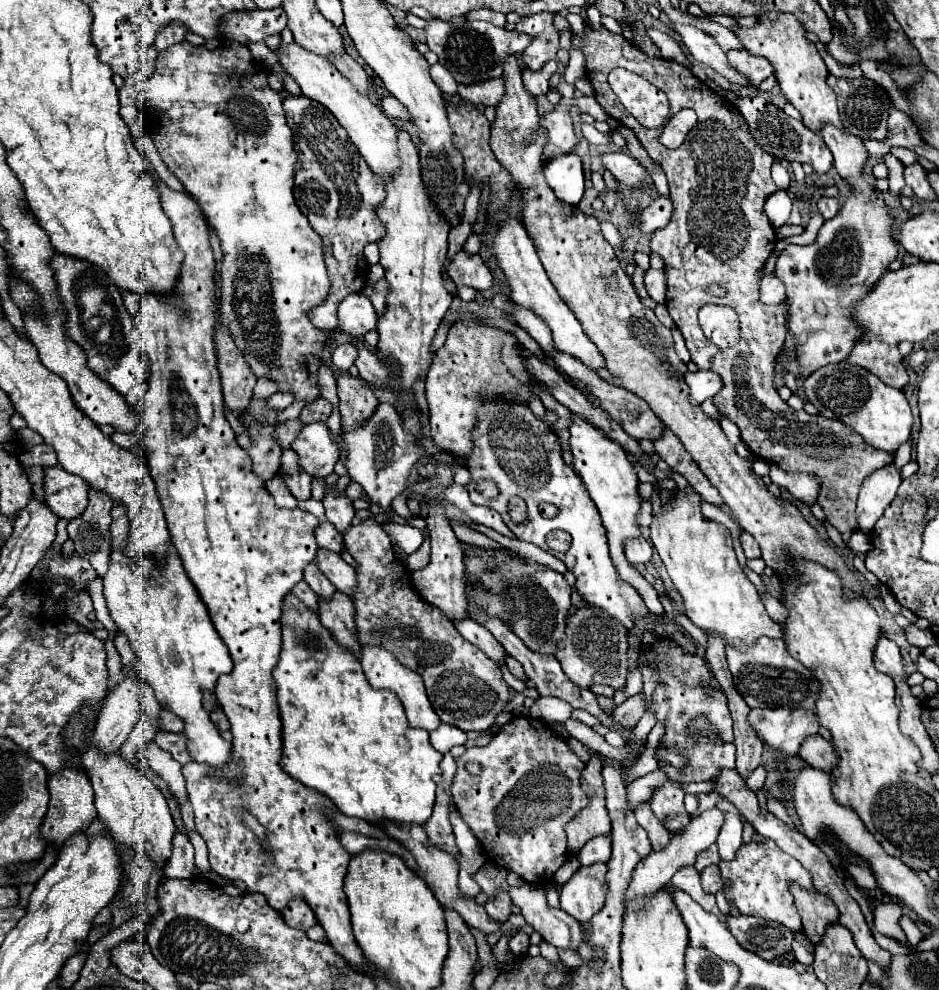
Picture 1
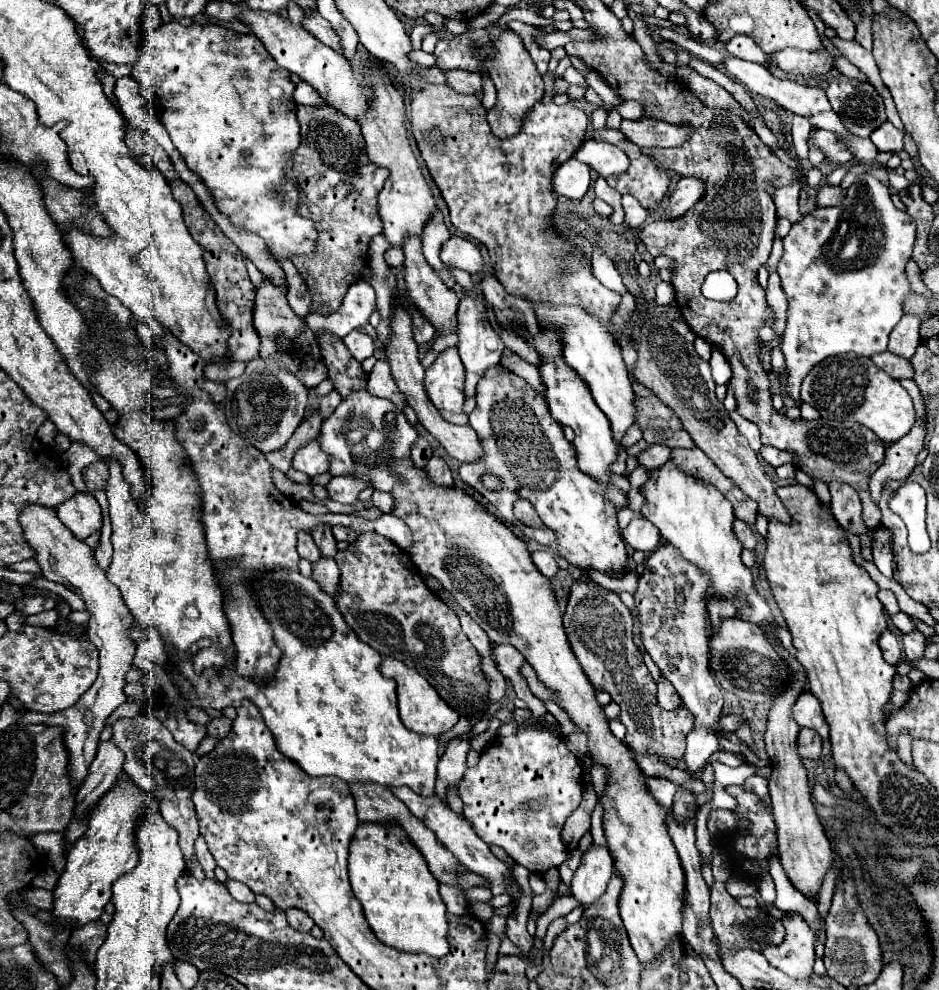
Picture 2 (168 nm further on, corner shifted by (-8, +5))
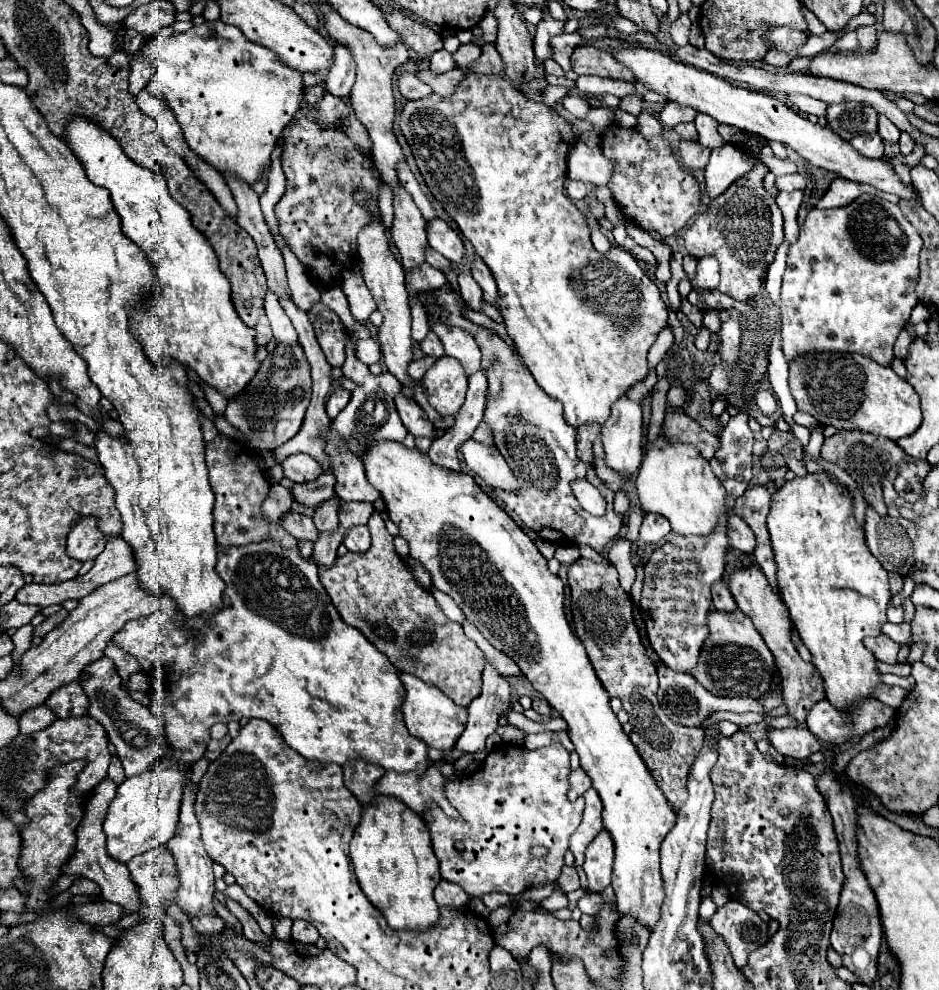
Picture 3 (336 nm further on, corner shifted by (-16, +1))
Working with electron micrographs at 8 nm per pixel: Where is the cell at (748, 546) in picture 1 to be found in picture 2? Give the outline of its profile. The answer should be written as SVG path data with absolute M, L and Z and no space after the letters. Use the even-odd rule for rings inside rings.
M734 519L734 523L732 523L732 531L734 531L734 535L738 537L738 541L742 543L742 547L744 547L744 549L754 549L754 547L756 547L758 537L756 537L754 529L752 529L752 527L748 527L744 521Z

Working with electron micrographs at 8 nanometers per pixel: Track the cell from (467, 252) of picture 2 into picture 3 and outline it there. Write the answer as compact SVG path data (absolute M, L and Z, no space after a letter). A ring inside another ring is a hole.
M442 219L428 221L428 245L456 265L464 263L464 243L460 235Z

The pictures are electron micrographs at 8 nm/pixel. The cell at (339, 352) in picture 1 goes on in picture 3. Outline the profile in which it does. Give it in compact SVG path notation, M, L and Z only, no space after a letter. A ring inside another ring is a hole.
M358 339L356 341L356 357L366 365L378 363L380 357L382 357L380 343L374 341L374 339Z

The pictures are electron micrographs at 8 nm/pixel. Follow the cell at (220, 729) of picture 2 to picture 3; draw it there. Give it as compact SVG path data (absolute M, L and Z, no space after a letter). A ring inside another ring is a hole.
M226 735L226 737L222 737L222 739L212 739L210 743L208 743L208 749L206 749L206 759L208 761L214 761L224 749L226 749L226 745L232 741L232 737L230 735Z

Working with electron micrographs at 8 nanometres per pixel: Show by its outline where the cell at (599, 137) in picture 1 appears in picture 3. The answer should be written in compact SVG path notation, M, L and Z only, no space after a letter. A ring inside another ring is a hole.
M606 131L602 137L602 151L606 157L614 159L620 165L620 169L624 169L614 171L608 189L612 191L612 197L618 203L620 211L626 215L626 219L638 223L644 229L654 229L662 237L668 237L680 231L688 223L688 219L698 213L700 185L692 177L692 173L680 165L678 157L672 155L668 139L664 137L654 141L642 137L622 139L614 131Z

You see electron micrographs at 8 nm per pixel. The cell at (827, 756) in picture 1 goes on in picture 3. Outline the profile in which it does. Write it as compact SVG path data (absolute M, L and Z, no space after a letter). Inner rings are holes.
M806 727L768 729L768 739L778 753L794 759L810 757L822 749L822 743Z

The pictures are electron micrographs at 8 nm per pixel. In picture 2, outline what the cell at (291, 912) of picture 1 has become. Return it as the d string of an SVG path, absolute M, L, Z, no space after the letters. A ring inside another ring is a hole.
M288 909L288 911L286 911L286 917L288 917L290 927L296 929L296 931L308 933L308 931L314 927L312 917L308 917L308 913L304 913L304 911L300 911L300 909Z

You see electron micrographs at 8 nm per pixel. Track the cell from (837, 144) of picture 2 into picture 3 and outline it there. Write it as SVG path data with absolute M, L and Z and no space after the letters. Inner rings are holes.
M860 133L856 137L850 139L850 145L862 155L862 157L870 157L870 159L882 159L882 139L878 133Z

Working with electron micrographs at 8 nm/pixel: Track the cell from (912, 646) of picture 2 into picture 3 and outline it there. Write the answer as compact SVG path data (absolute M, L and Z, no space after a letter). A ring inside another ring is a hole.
M886 623L882 629L890 639L894 639L900 645L912 645L912 635L910 635L910 623Z

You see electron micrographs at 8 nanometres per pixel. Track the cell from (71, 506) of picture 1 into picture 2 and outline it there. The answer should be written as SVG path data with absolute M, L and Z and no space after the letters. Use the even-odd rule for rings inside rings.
M76 493L72 501L64 501L64 505L58 505L56 515L80 541L102 529L100 505L94 495L88 493Z

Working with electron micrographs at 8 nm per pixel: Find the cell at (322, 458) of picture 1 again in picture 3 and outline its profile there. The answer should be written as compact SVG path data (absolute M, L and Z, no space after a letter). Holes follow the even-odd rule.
M306 453L290 455L288 459L282 461L282 467L284 467L284 475L296 483L314 481L322 473L322 465Z

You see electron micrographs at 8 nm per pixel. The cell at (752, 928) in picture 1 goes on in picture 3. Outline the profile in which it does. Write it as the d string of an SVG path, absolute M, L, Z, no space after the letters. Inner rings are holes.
M728 901L710 919L712 929L724 937L738 969L748 961L748 955L770 941L768 923L740 901Z

